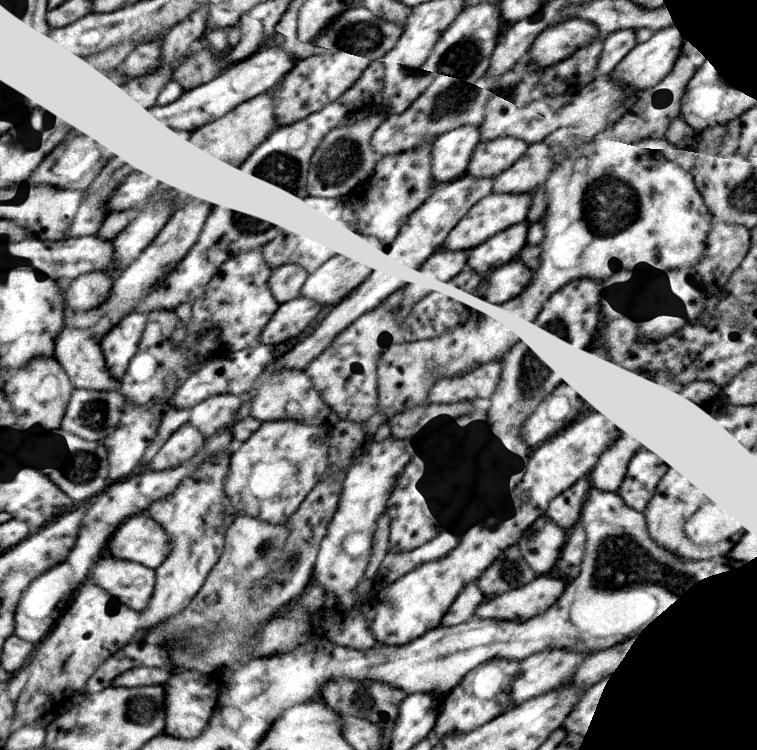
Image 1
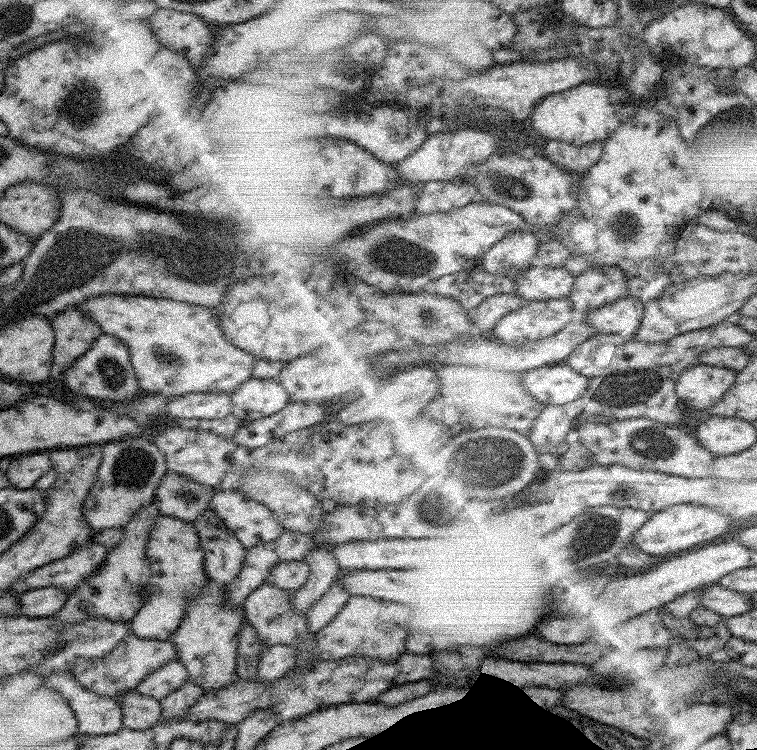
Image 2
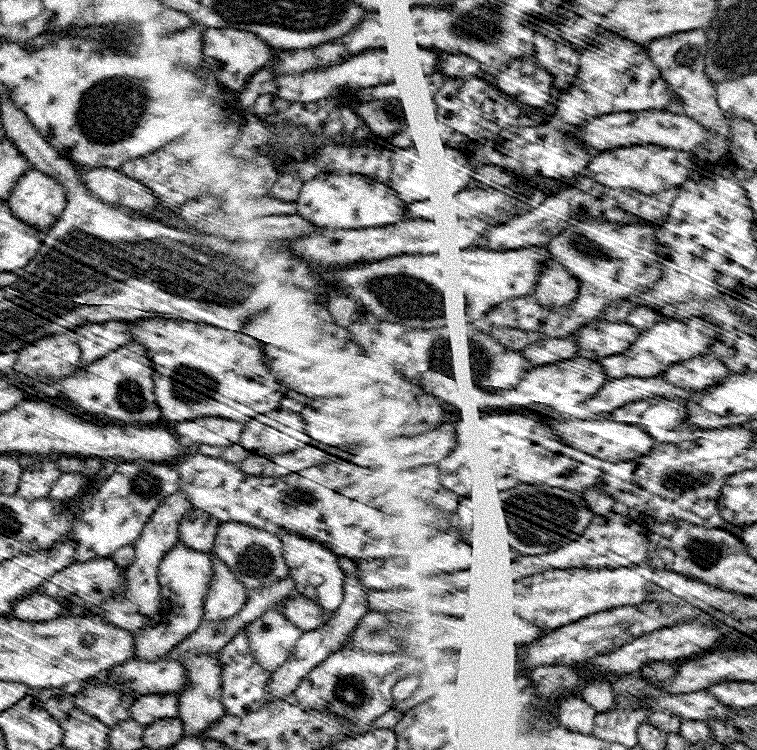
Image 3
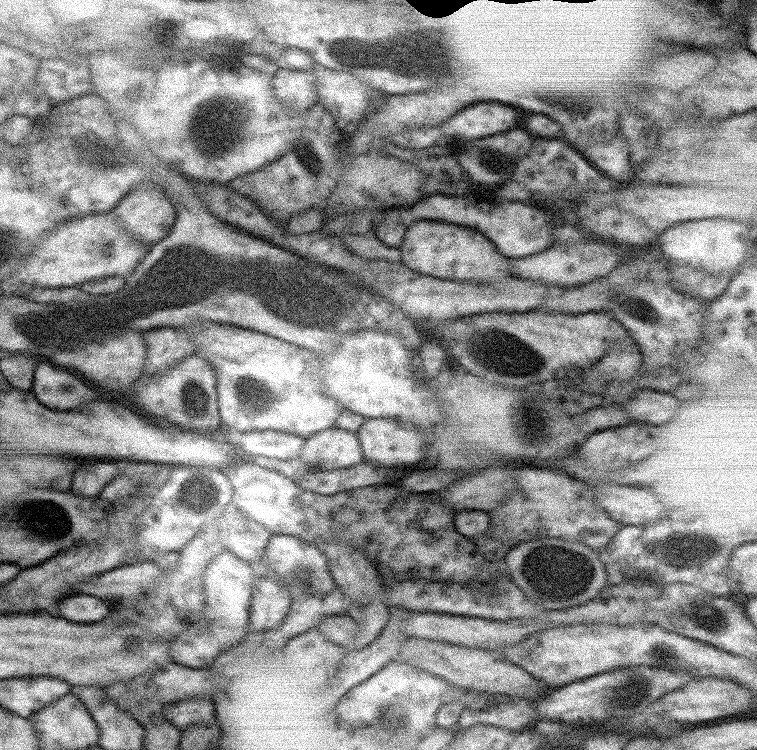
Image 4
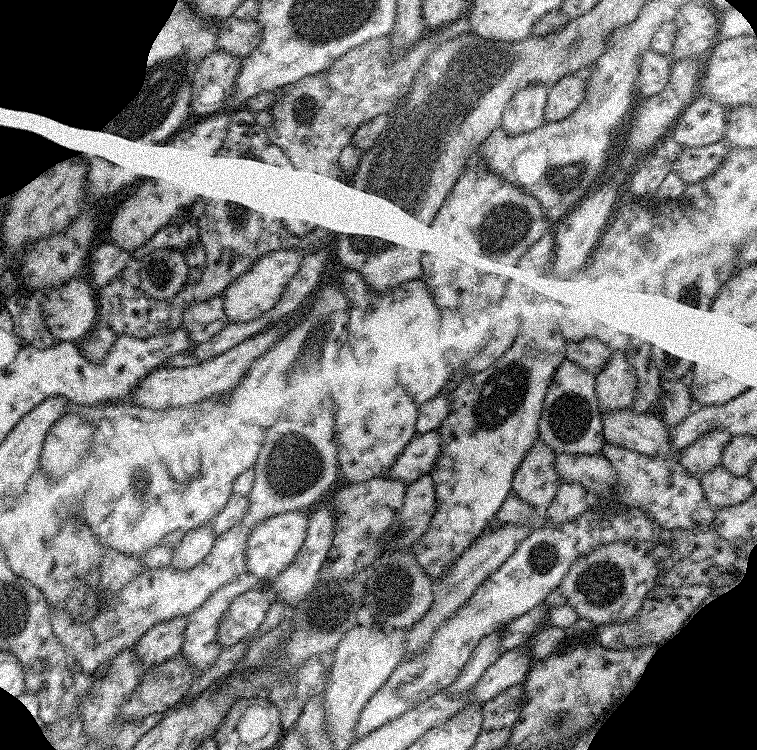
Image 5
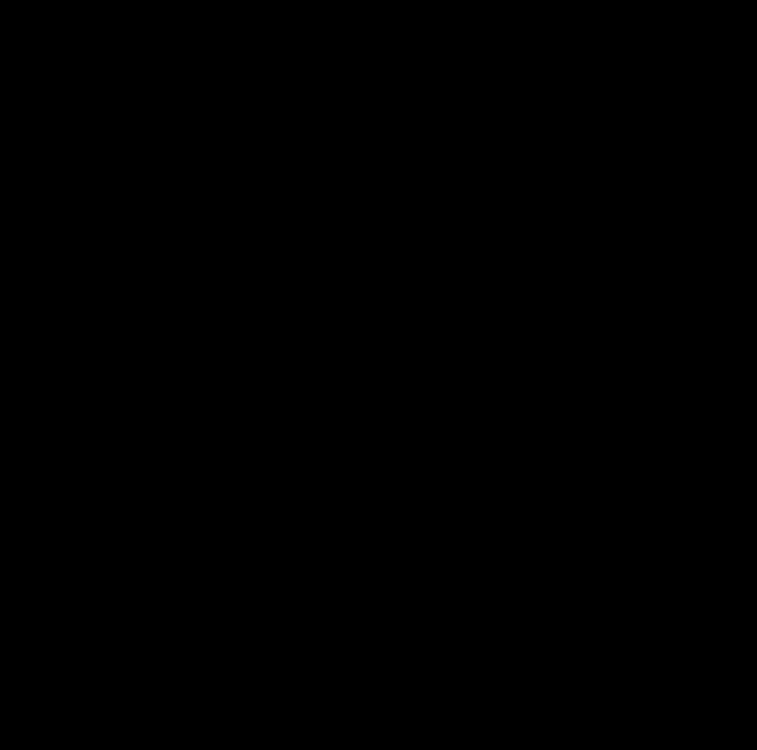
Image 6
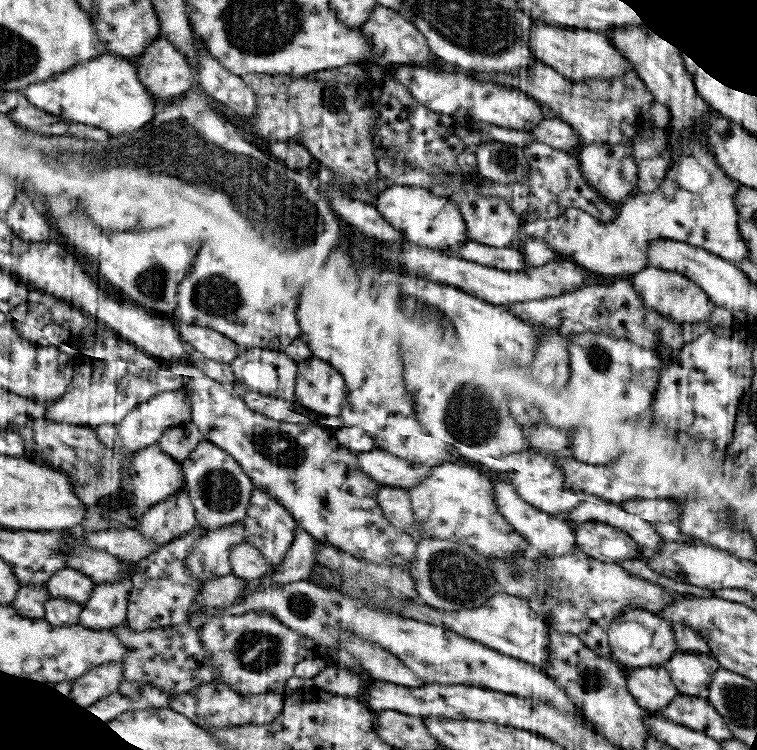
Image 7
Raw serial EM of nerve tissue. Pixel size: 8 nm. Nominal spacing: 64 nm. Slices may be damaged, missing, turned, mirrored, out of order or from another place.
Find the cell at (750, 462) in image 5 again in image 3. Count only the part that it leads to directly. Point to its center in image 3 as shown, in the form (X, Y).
(150, 708)

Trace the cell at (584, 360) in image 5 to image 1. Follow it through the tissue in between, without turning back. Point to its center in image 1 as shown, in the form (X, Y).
(93, 413)

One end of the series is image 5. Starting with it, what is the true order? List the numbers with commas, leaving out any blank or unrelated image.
5, 7, 3, 4, 2, 1

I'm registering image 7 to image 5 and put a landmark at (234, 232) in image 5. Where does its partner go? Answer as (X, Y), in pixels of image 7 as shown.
(422, 155)

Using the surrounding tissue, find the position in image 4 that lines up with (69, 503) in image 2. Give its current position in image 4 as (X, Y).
(128, 516)

